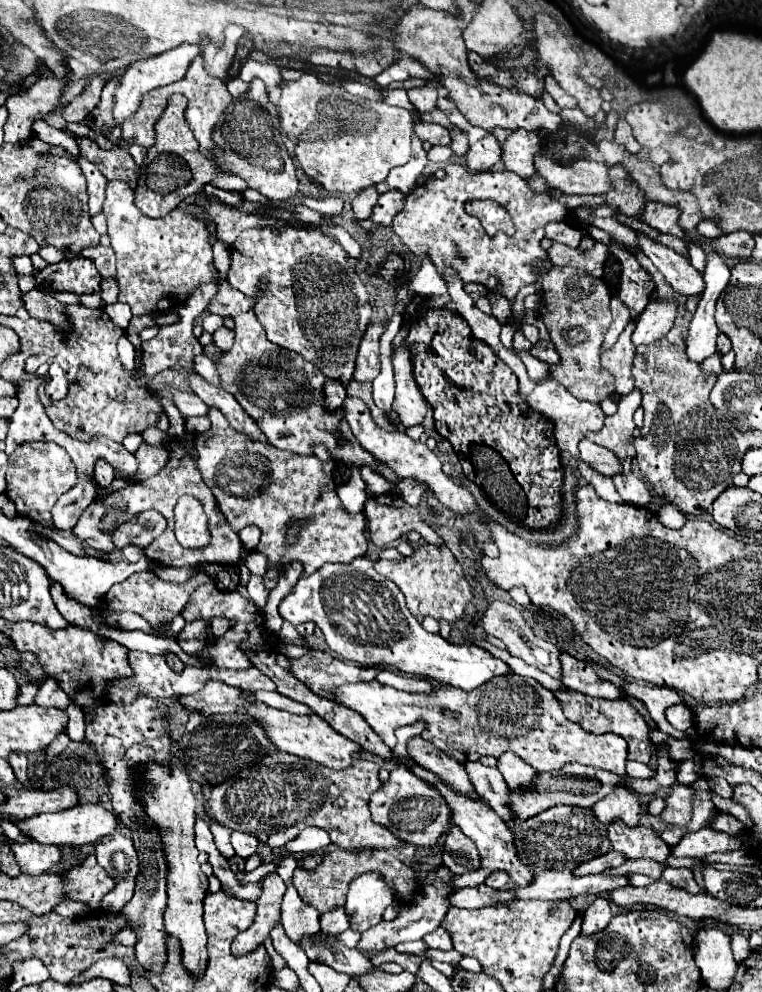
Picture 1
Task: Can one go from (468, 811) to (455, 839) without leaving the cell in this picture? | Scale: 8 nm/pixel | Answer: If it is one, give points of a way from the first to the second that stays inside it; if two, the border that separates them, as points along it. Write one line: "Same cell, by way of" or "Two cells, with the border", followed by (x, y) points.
Two cells, with the border (453, 825), (460, 827), (460, 830), (475, 843), (475, 847), (481, 857), (481, 868), (478, 871), (471, 871), (462, 875), (453, 873)

